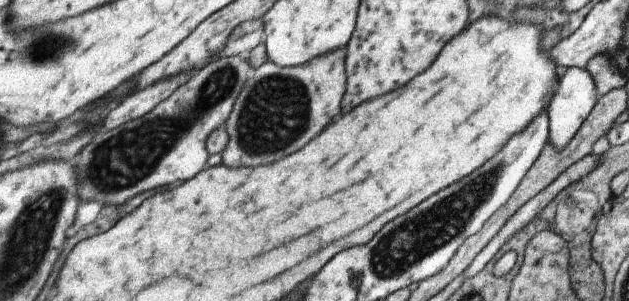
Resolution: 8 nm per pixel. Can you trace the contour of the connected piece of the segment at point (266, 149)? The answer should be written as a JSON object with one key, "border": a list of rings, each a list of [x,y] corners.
{"border":[[[346,46],[297,66],[279,66],[268,60],[252,70],[226,120],[225,126],[229,140],[222,150],[223,164],[229,168],[241,168],[241,166],[251,168],[251,166],[261,166],[261,164],[273,164],[297,152],[299,148],[303,148],[341,112],[341,100],[345,94],[346,80]]]}

